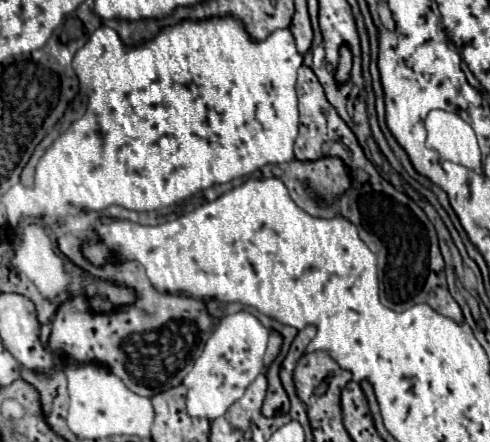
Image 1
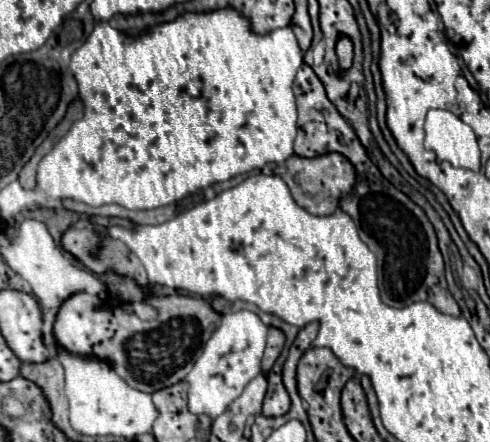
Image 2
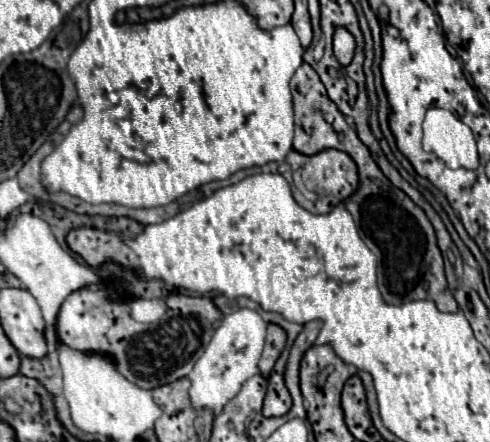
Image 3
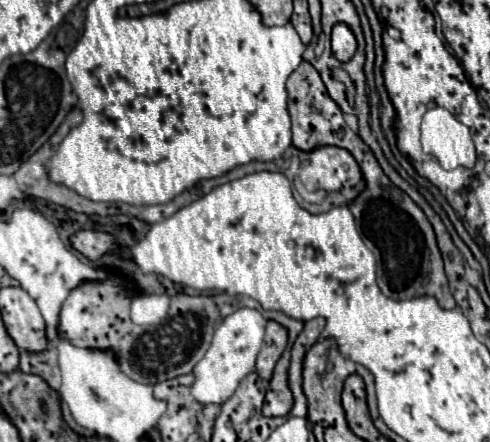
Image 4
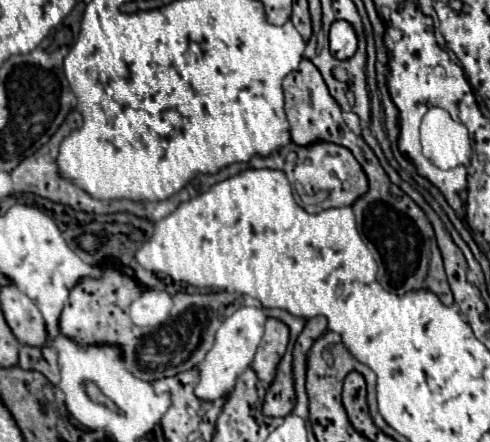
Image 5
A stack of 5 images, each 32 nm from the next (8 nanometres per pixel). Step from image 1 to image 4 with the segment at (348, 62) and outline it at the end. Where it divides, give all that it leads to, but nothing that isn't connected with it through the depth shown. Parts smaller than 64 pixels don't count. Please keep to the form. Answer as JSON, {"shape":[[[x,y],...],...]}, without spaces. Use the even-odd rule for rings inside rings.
{"shape":[[[336,24],[332,30],[332,52],[340,62],[348,62],[356,52],[356,40],[346,24]]]}

